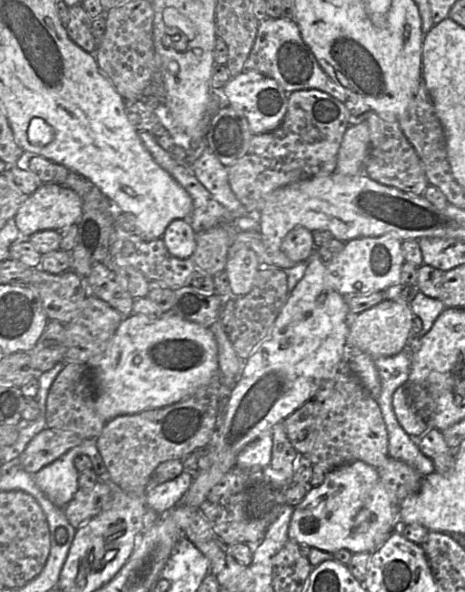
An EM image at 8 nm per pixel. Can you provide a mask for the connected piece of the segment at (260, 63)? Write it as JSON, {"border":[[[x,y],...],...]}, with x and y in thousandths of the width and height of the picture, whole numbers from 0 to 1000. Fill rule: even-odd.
{"border":[[[574,30],[555,41],[553,61],[533,100],[525,108],[527,118],[555,120],[587,132],[615,157],[637,152],[682,150],[695,154],[735,174],[748,164],[705,130],[684,108],[677,95],[656,74],[634,35],[609,30]]]}

